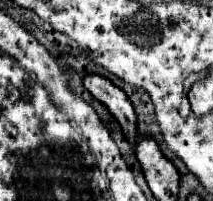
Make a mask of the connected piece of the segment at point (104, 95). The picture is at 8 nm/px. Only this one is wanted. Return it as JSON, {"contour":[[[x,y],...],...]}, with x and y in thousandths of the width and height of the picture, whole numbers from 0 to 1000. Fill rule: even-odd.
{"contour":[[[404,373],[394,433],[432,463],[432,483],[451,483],[516,552],[526,582],[545,582],[601,711],[629,721],[648,682],[648,642],[638,642],[638,562],[601,473],[469,373]]]}

